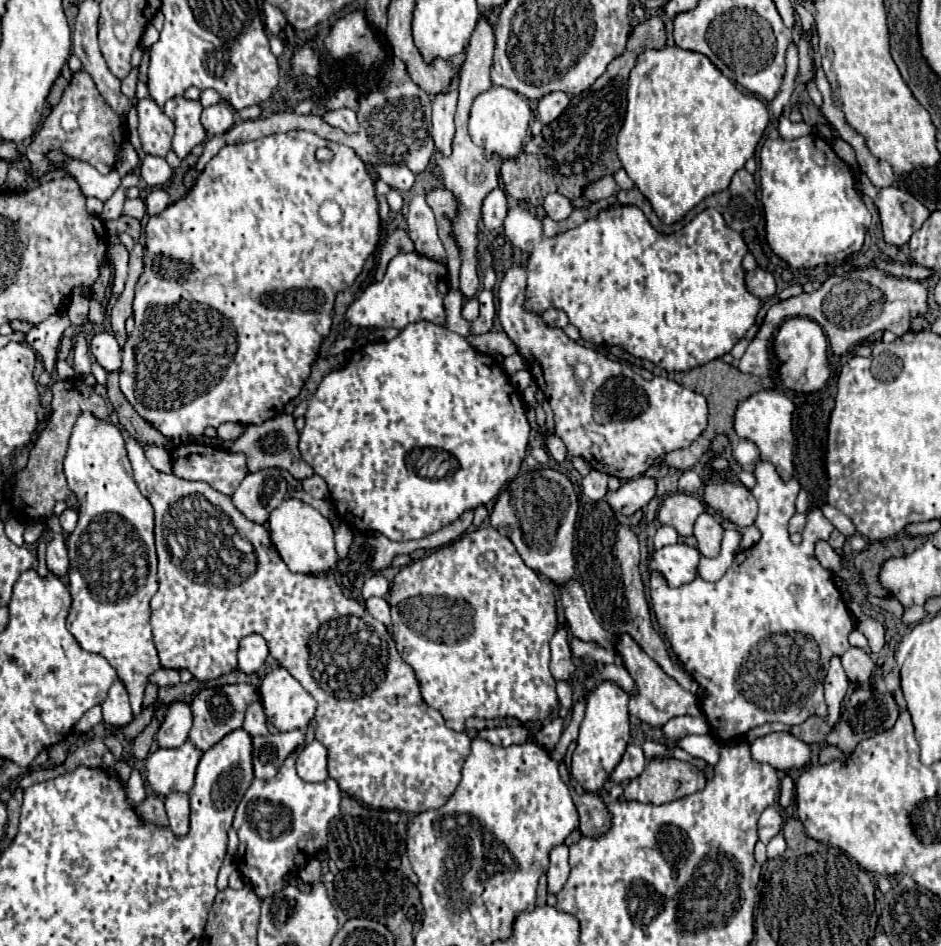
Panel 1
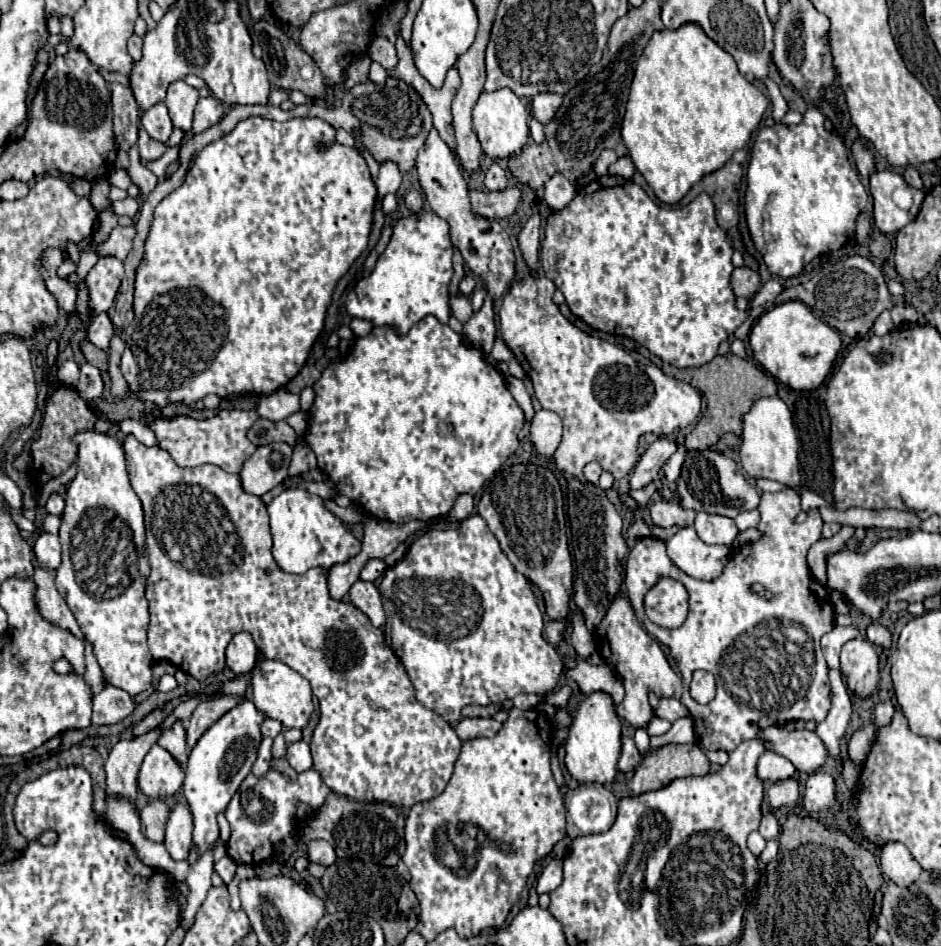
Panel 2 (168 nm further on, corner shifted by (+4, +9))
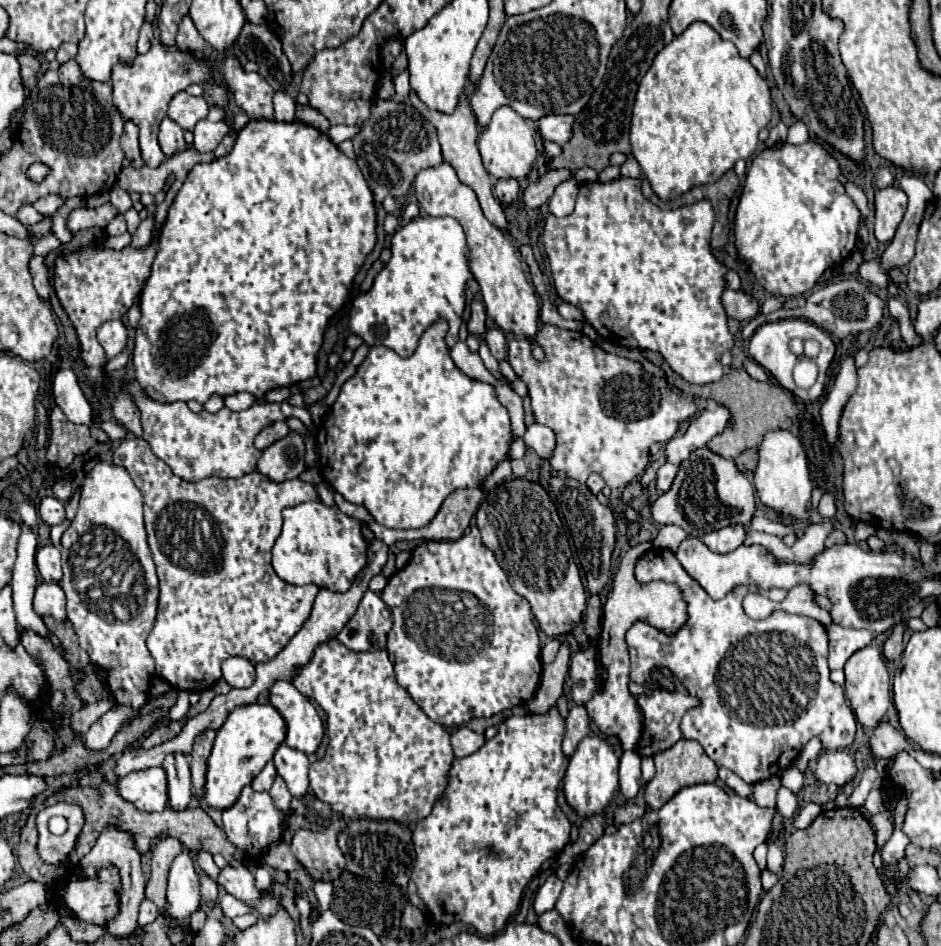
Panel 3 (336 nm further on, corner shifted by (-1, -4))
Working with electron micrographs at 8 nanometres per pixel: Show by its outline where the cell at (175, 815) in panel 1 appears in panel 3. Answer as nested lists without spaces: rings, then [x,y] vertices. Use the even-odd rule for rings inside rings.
[[[185,848],[173,860],[169,870],[167,904],[169,904],[167,910],[173,918],[187,918],[199,906],[199,878],[195,872],[193,858]]]

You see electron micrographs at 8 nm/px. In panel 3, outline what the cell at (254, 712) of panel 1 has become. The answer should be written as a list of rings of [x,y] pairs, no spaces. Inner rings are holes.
[[[281,744],[273,756],[277,774],[283,776],[293,796],[303,796],[309,790],[309,758],[305,752]]]

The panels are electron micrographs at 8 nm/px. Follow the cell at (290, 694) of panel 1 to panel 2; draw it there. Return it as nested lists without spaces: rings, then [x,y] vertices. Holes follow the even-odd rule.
[[[260,659],[252,671],[252,701],[266,717],[280,721],[284,727],[304,729],[314,711],[310,683],[282,661]]]

